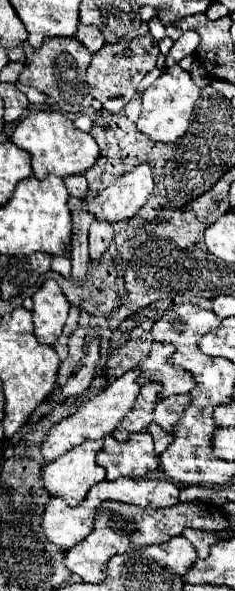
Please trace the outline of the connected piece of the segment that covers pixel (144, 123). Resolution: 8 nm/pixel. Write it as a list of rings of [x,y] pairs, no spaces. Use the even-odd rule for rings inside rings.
[[[179,64],[167,68],[145,92],[143,92],[143,112],[137,120],[137,128],[155,142],[175,142],[189,128],[189,118],[193,114],[195,102],[201,96],[201,88],[195,86],[189,72]]]

